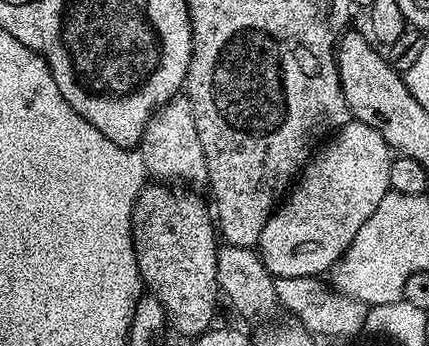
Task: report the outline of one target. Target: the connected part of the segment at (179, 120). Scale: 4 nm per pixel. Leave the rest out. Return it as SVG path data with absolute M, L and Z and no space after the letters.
M178 93L168 103L154 110L141 136L139 152L144 170L148 174L150 171L154 180L186 179L189 183L202 184L208 180L207 160L195 129L195 117L188 94Z

